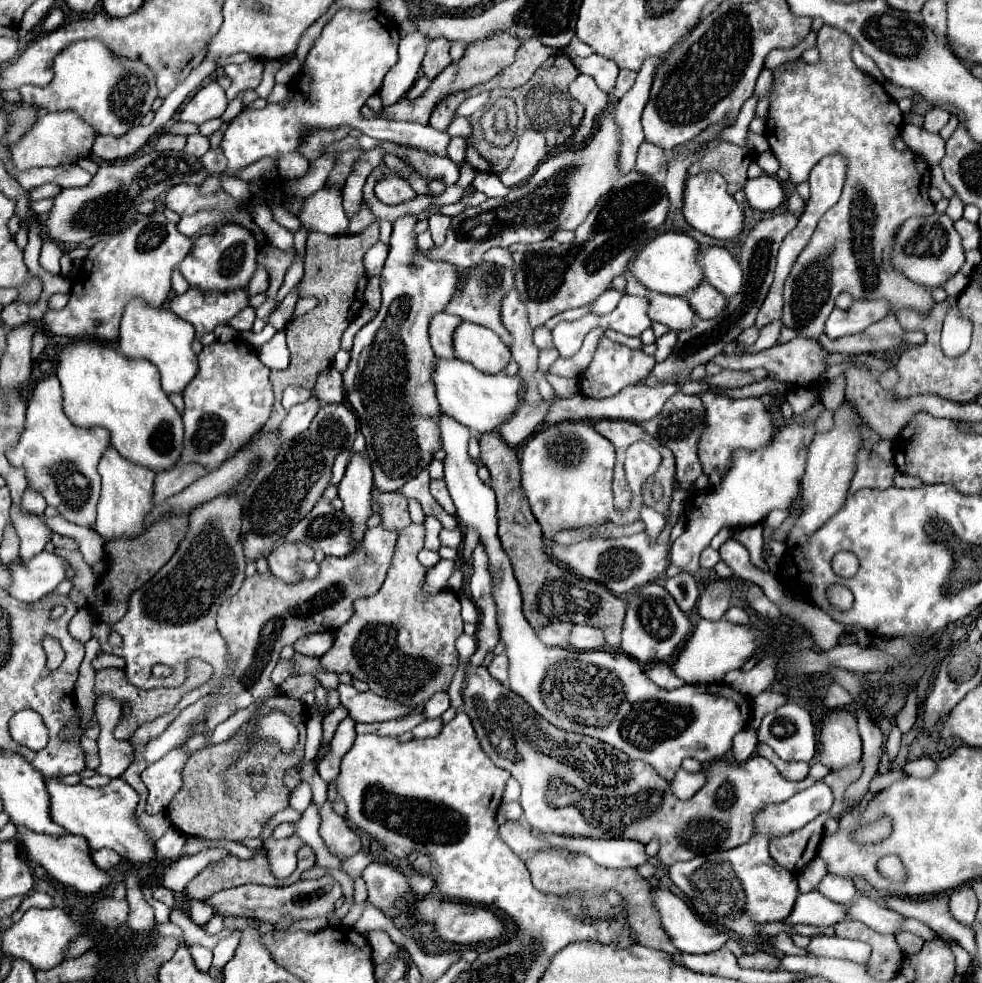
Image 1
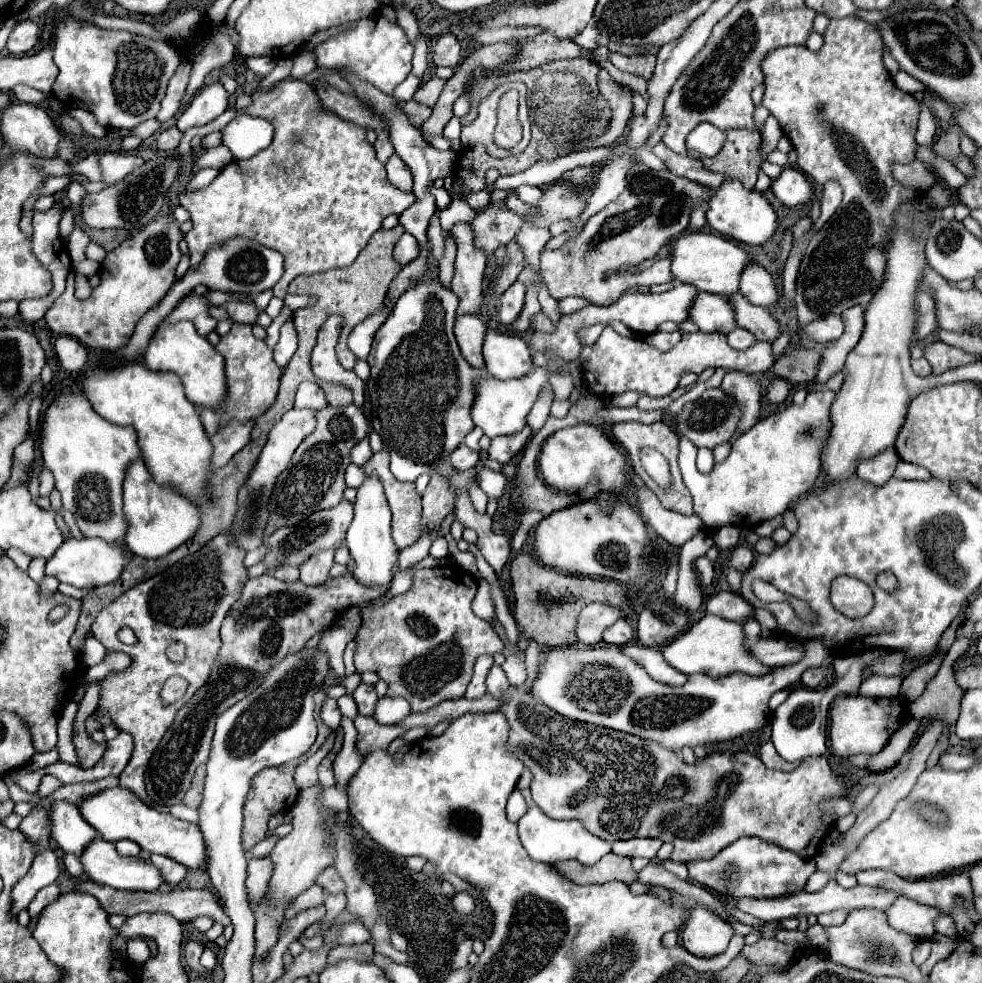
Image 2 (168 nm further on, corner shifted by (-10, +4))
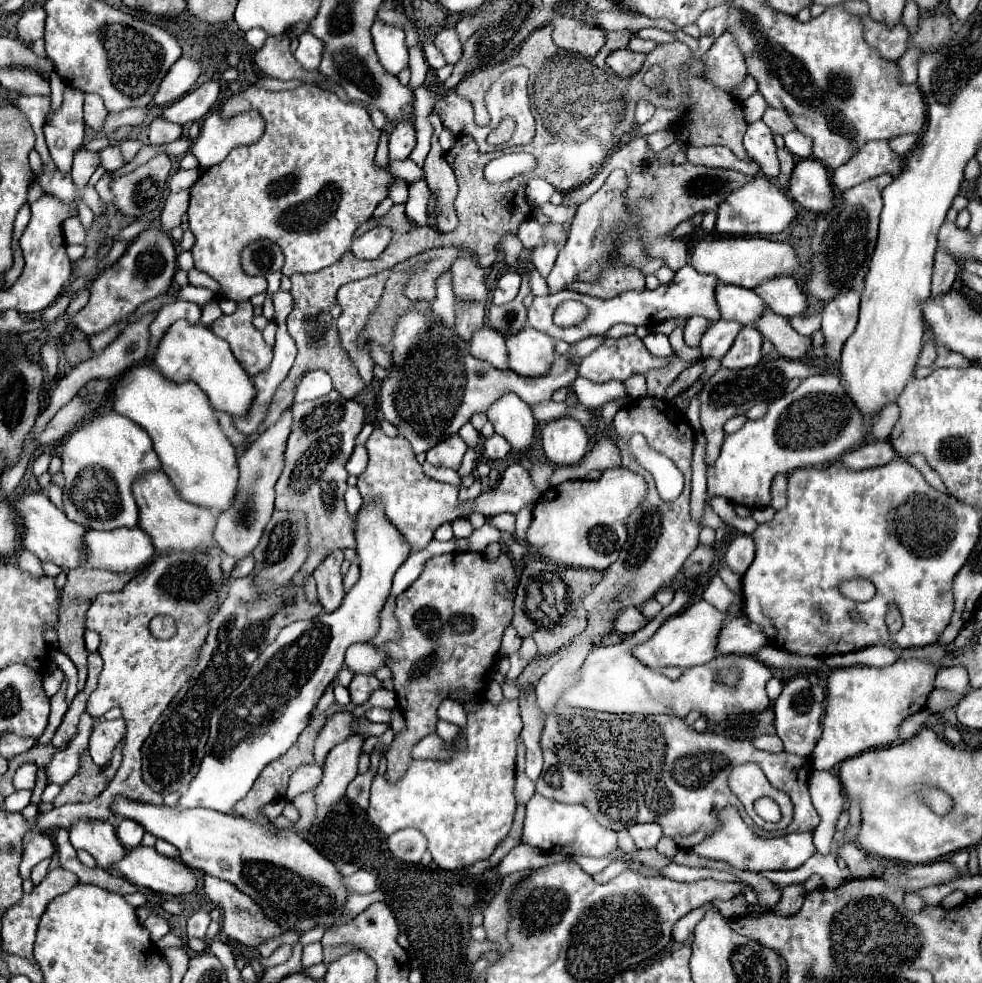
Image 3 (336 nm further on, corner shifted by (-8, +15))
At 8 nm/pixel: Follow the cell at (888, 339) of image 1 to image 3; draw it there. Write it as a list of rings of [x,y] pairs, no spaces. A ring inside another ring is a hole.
[[[942,249],[936,251],[934,259],[934,275],[932,275],[932,297],[948,293],[952,283],[956,281],[960,265]]]

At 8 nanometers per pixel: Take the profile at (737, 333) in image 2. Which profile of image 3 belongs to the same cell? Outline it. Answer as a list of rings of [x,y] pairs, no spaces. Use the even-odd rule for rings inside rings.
[[[716,321],[712,323],[700,341],[700,351],[702,357],[716,357],[722,359],[728,349],[732,347],[738,331],[742,329],[742,325],[738,325],[736,321]]]

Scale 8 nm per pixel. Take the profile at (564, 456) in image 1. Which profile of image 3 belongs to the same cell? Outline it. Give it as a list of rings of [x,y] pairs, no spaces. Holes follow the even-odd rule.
[[[572,417],[554,419],[542,427],[542,449],[554,465],[578,465],[590,451],[588,443],[586,427]]]

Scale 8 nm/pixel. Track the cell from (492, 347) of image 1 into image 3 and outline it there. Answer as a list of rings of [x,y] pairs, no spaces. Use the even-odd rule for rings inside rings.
[[[530,327],[506,337],[506,351],[508,367],[524,377],[544,375],[556,357],[554,339]]]

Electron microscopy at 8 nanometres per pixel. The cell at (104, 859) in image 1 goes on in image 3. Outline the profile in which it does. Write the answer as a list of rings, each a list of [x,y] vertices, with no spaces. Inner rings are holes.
[[[124,819],[116,825],[116,835],[120,839],[120,843],[126,847],[126,849],[132,849],[132,847],[138,847],[140,841],[142,841],[142,835],[144,835],[144,829],[142,825],[130,821],[130,819]]]

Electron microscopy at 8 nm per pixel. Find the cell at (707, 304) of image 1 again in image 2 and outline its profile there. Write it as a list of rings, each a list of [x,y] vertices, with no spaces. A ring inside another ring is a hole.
[[[742,294],[730,296],[728,300],[736,308],[736,322],[738,322],[738,326],[750,330],[756,336],[756,340],[774,342],[780,336],[782,328],[780,328],[778,320],[774,316],[770,316],[768,310],[750,304]]]

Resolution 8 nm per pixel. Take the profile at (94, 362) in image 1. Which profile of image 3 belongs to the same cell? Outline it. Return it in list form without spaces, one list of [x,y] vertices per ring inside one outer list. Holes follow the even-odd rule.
[[[134,365],[114,385],[112,409],[136,421],[150,435],[162,471],[170,477],[184,501],[220,513],[232,505],[238,481],[236,453],[218,425],[208,397],[198,385],[192,381],[170,381],[152,365]]]

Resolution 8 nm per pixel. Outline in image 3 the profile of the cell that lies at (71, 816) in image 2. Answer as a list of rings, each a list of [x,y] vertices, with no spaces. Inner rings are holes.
[[[74,821],[68,831],[72,845],[88,851],[102,869],[112,869],[112,865],[124,855],[124,847],[108,821]]]

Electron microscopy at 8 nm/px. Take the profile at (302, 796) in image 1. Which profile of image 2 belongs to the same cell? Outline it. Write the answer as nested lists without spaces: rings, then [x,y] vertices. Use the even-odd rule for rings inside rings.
[[[344,694],[338,698],[338,706],[340,706],[340,712],[342,716],[348,716],[348,718],[354,718],[358,712],[356,712],[356,702],[350,694]]]

